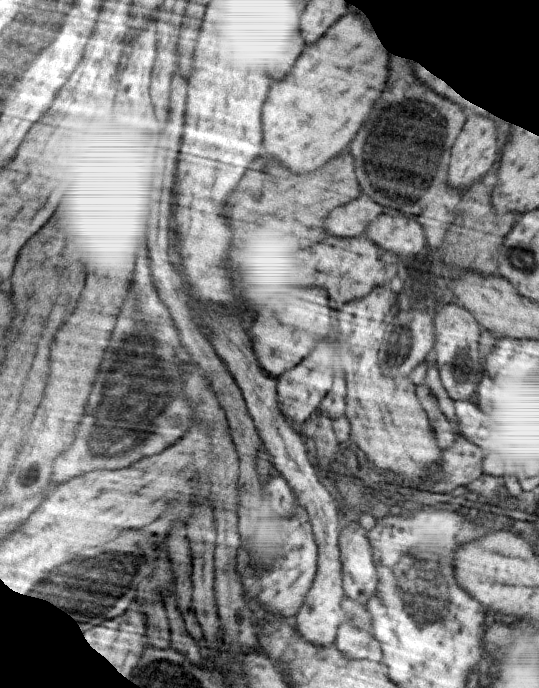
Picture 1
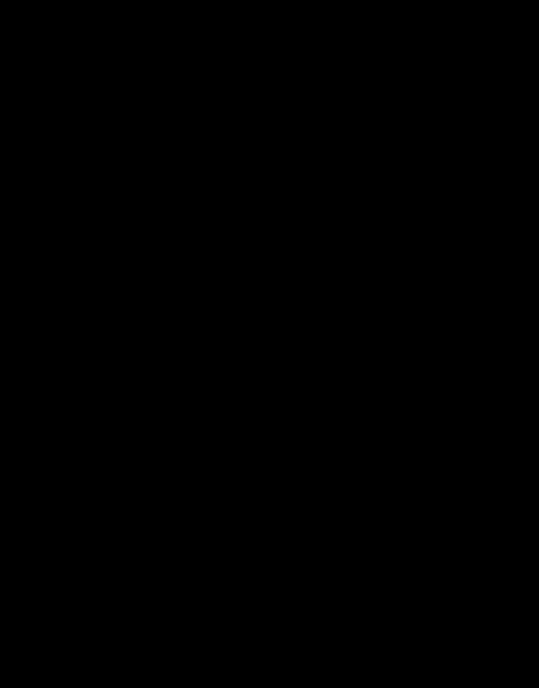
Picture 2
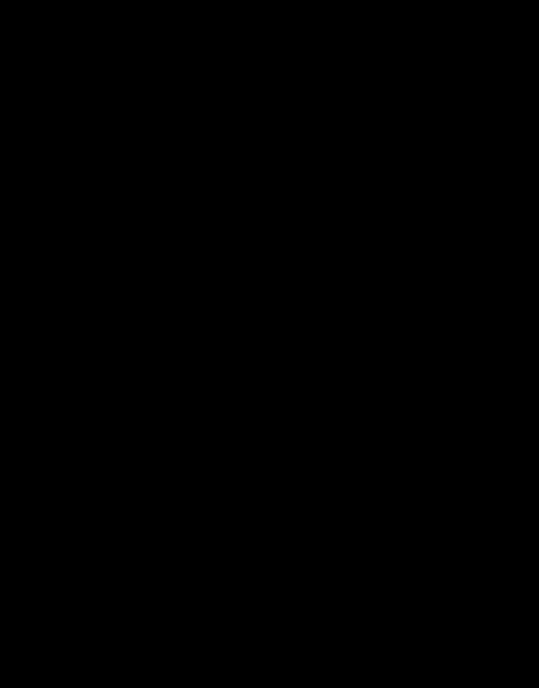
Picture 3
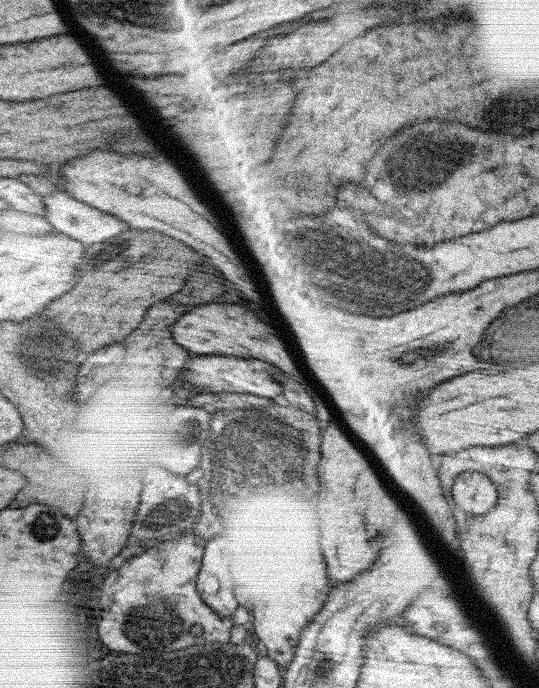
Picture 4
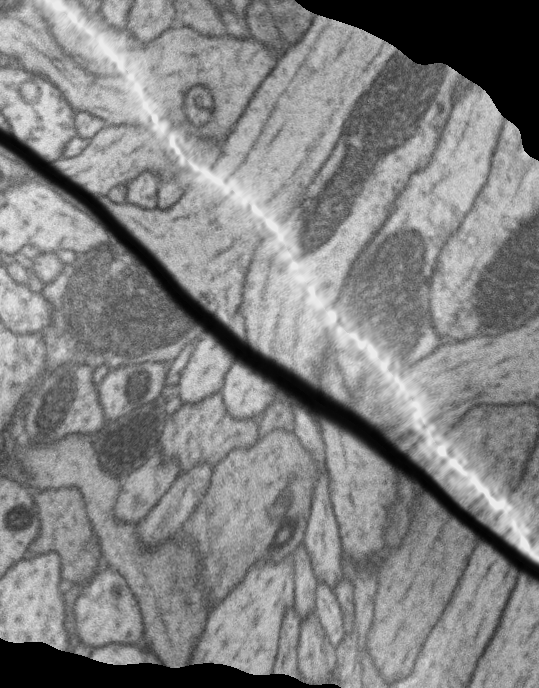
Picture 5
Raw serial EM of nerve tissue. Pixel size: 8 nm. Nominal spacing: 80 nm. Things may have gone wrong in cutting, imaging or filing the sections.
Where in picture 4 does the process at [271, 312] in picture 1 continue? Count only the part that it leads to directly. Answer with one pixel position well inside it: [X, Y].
[219, 328]

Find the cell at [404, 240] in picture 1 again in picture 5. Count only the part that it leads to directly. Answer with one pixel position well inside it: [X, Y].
[141, 490]

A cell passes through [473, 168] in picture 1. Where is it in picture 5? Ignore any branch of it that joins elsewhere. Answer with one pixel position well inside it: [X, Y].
[106, 610]

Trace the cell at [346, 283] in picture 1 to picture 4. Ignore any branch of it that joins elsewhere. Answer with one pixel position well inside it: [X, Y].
[151, 362]

